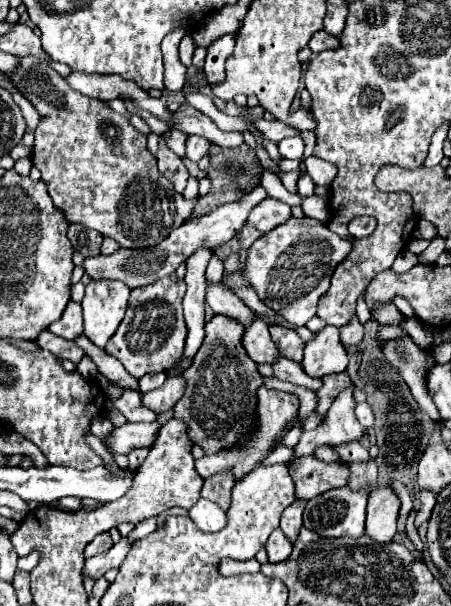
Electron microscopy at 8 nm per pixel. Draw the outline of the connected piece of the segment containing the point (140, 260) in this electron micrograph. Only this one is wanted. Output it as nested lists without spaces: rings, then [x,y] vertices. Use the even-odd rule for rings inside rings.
[[[262,186],[254,188],[248,196],[244,196],[240,202],[230,202],[224,204],[220,208],[216,208],[214,212],[192,220],[192,222],[184,222],[180,228],[176,228],[166,240],[162,240],[156,246],[148,246],[148,248],[118,248],[114,254],[110,256],[94,256],[94,258],[86,258],[84,260],[84,270],[92,280],[120,280],[130,288],[138,288],[138,286],[146,286],[152,284],[164,276],[170,276],[176,272],[176,268],[188,258],[192,256],[192,252],[196,252],[196,248],[212,248],[218,250],[220,246],[224,246],[226,242],[230,242],[236,232],[246,224],[248,212],[266,198],[266,192]]]

